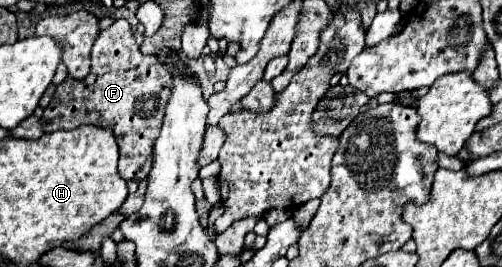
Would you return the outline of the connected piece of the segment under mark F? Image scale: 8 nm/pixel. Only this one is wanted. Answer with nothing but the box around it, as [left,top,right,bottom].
[43,18,171,180]

